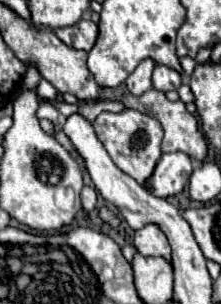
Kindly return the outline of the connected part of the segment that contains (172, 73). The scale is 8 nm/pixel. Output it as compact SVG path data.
M155 66L153 70L153 88L167 92L167 90L177 90L181 86L183 78L177 70L171 70L169 66Z

